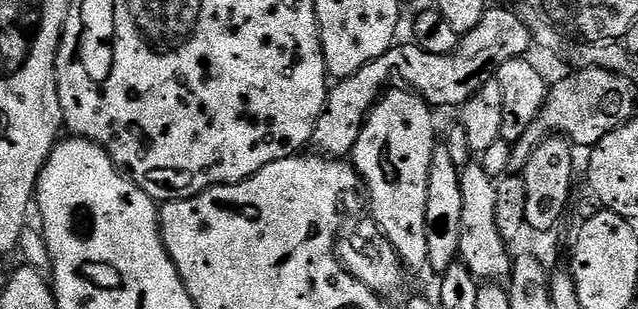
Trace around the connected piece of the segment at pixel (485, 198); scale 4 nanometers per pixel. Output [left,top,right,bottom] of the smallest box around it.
[459,161,513,284]

